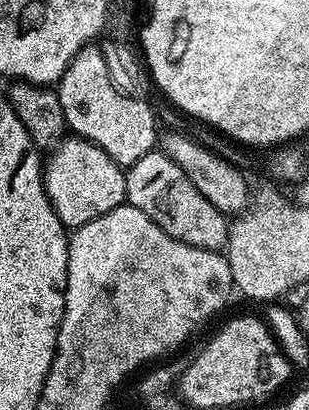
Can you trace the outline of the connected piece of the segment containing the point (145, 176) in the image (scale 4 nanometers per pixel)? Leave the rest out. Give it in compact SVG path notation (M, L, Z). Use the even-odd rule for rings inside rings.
M160 149L148 151L127 168L125 197L128 206L147 213L147 217L151 217L151 221L155 221L155 225L159 225L159 229L163 229L163 233L167 233L175 241L183 241L187 245L195 245L208 251L221 251L229 242L226 216L221 215L219 209L215 209L215 205L211 205L211 201L207 201L207 197L203 197L199 189L195 189L195 185L191 185L191 177L187 177L187 173L183 173L183 169L179 169L179 165L175 165L175 161L171 161L171 157L167 157Z

